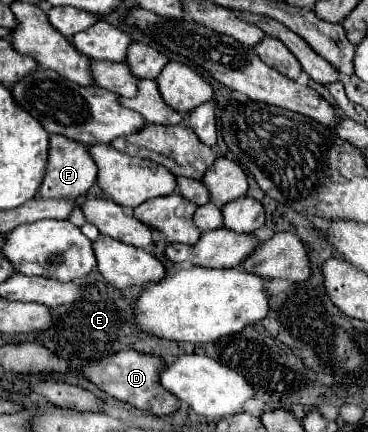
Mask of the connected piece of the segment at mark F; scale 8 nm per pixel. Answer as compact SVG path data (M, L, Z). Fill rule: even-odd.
M50 136L50 150L48 150L48 164L44 172L44 180L40 184L40 192L36 198L70 198L76 200L84 196L96 182L96 164L88 156L88 148L80 142L72 142L64 136Z

